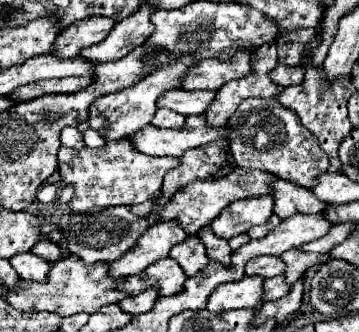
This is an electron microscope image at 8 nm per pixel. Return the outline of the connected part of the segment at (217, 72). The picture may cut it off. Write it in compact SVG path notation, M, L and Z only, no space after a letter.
M240 49L232 59L220 61L220 59L202 59L198 67L188 71L184 77L182 89L194 91L194 89L210 89L216 91L224 83L232 79L240 79L252 71L248 51Z

